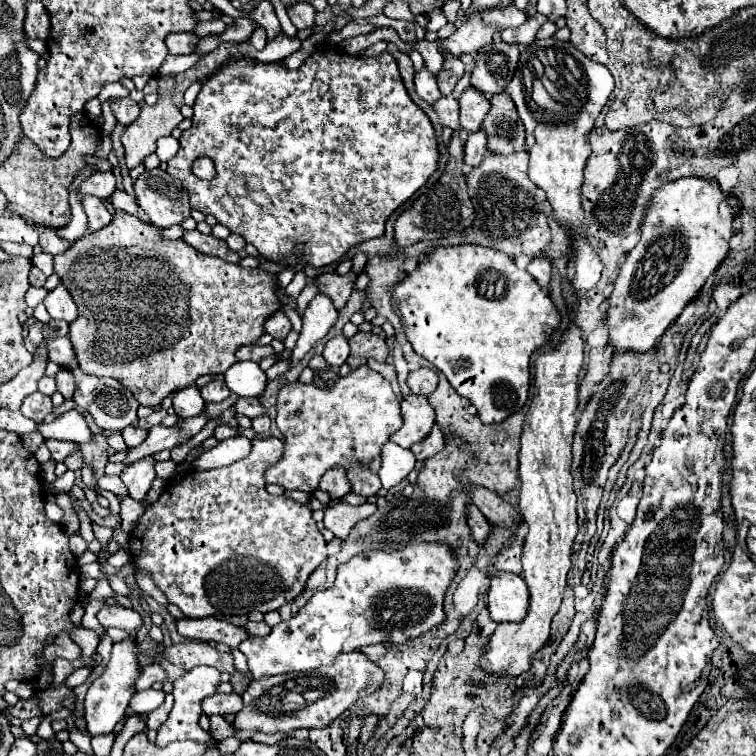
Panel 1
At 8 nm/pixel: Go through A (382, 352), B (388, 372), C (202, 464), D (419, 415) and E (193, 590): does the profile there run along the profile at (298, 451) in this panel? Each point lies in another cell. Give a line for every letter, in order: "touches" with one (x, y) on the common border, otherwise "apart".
A: touches (359, 367)
B: touches (385, 380)
C: apart
D: touches (401, 418)
E: touches (274, 463)

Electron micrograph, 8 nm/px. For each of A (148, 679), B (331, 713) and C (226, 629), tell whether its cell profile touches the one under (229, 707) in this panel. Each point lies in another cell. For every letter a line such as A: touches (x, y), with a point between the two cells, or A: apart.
A: apart
B: touches (241, 707)
C: apart

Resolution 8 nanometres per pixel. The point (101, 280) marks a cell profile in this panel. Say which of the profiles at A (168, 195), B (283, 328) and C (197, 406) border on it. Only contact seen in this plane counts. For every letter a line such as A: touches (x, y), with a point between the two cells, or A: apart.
A: touches (155, 225)
B: touches (267, 319)
C: touches (182, 387)

